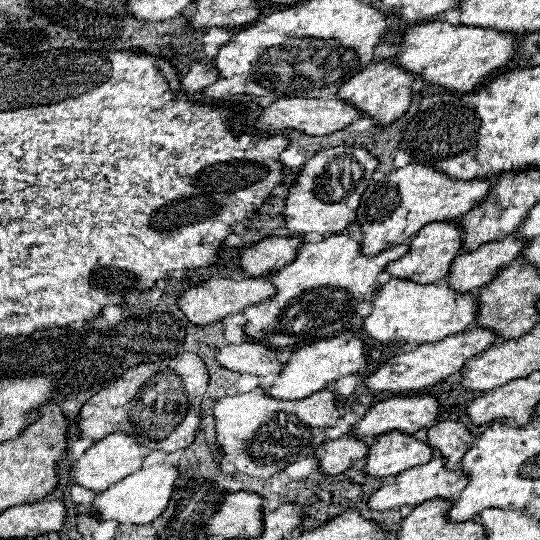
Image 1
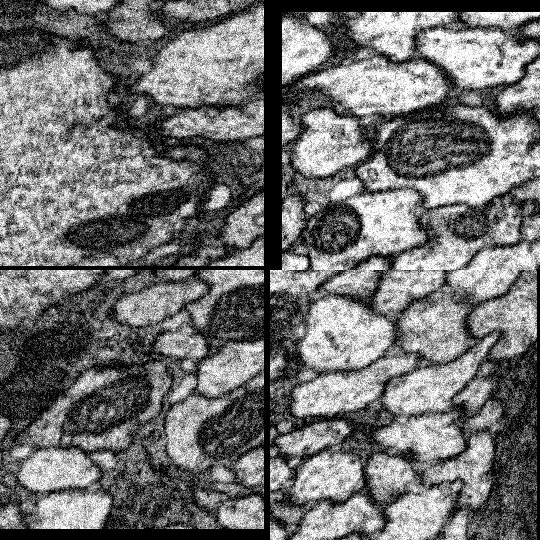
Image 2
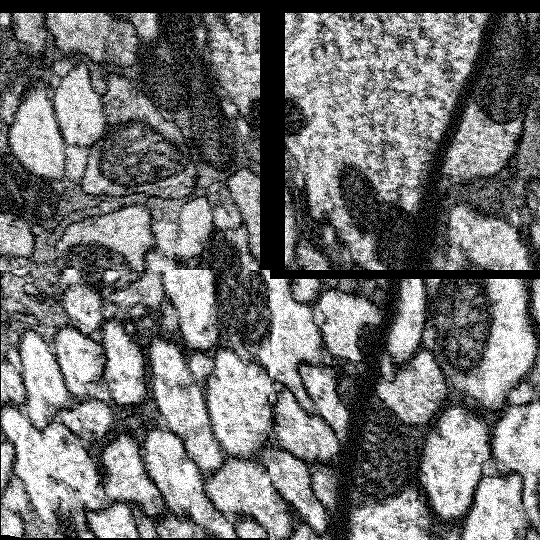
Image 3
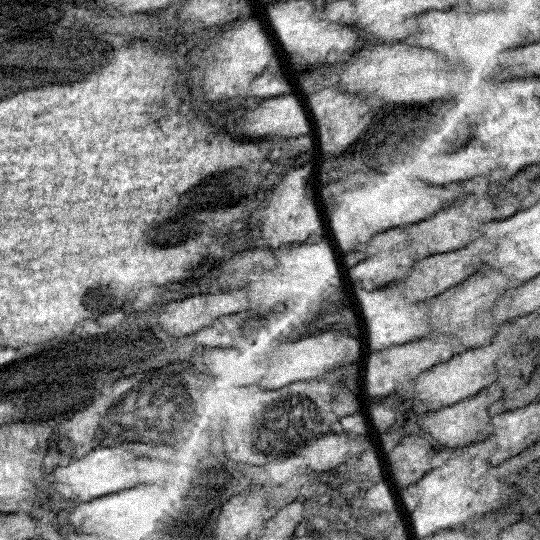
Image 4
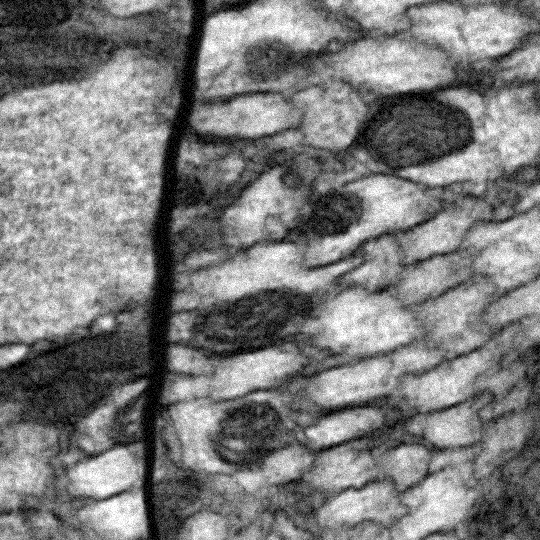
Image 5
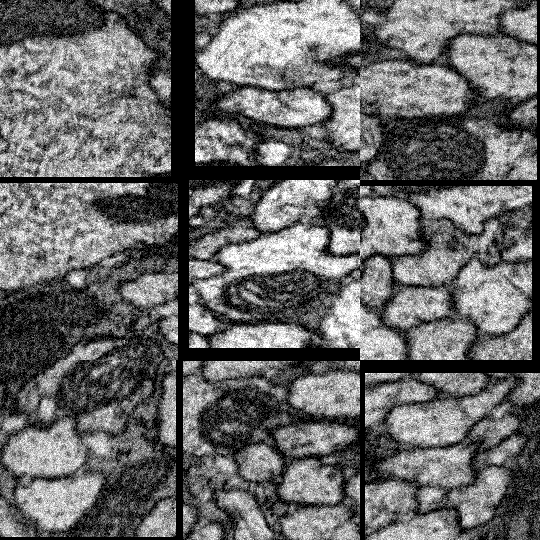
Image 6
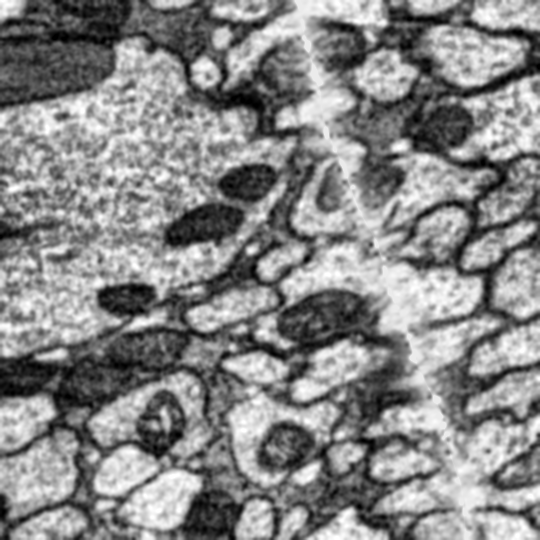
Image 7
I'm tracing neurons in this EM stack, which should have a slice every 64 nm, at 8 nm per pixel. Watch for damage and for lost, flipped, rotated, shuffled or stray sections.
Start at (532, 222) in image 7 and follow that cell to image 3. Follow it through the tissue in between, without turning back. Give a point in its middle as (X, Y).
(288, 473)

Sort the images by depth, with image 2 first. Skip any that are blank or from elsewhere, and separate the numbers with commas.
2, 6, 5, 4, 3, 1, 7

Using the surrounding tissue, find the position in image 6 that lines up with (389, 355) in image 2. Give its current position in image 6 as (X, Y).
(390, 381)

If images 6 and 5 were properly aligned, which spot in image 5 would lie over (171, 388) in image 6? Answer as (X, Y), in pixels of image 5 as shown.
(173, 419)

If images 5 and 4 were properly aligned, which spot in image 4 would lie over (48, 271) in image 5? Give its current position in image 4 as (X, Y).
(38, 273)

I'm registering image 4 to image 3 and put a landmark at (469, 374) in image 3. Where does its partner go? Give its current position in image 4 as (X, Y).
(327, 60)

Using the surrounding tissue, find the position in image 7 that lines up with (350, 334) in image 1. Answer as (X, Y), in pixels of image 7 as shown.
(349, 339)

